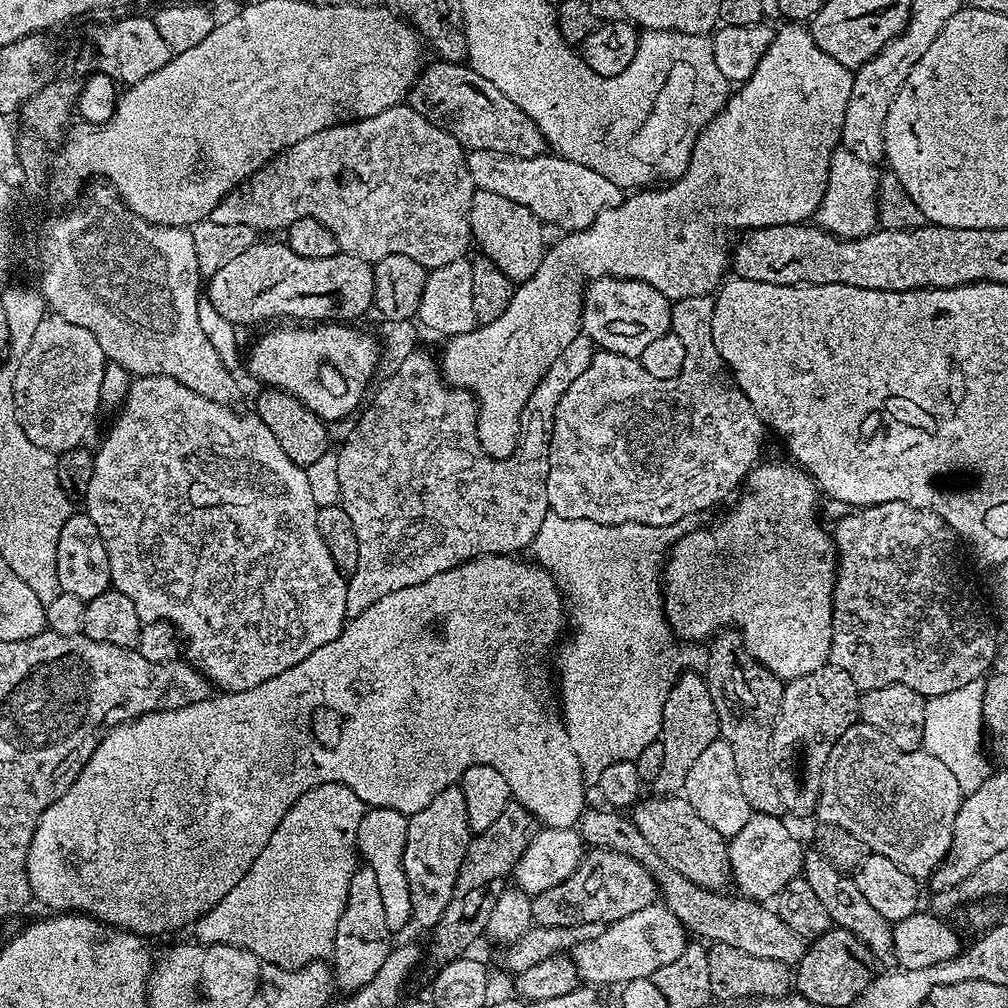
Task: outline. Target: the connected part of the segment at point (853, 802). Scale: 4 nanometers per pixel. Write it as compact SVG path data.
M857 722L850 726L850 730L846 730L846 734L842 734L842 738L838 738L830 750L814 816L820 819L821 825L829 824L850 830L850 834L861 840L869 853L890 858L890 862L898 862L906 874L928 878L943 864L952 848L954 824L961 799L962 793L954 773L938 762L938 758L923 750L898 750L898 746L874 730L874 726Z

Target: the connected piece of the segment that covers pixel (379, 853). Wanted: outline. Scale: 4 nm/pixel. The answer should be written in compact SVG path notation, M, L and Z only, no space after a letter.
M368 808L358 826L356 847L358 856L369 870L378 878L378 894L382 894L382 907L386 909L386 922L392 926L396 920L411 921L410 892L404 869L404 847L408 817L398 810L389 808Z

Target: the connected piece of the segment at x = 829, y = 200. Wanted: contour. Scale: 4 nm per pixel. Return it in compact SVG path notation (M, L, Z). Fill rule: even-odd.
M847 147L837 148L830 162L826 194L815 215L819 227L840 238L857 238L873 231L874 221L878 216L878 172L876 171L873 165L855 156Z

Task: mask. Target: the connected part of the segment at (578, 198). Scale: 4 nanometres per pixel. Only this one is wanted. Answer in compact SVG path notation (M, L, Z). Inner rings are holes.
M469 151L466 156L473 189L490 190L502 194L518 206L526 206L545 226L553 224L561 233L581 232L591 227L600 212L617 208L625 193L608 178L559 154L545 154L534 158L498 156L494 152Z

